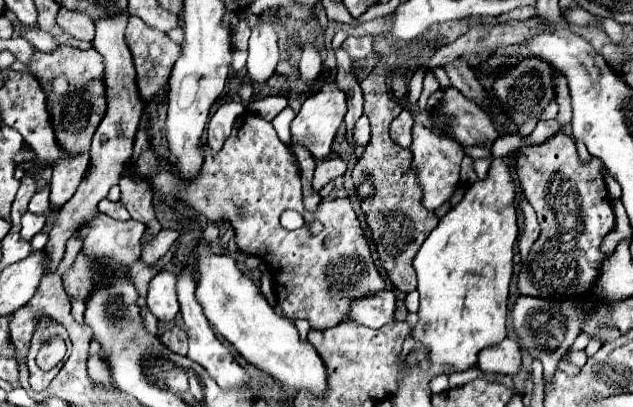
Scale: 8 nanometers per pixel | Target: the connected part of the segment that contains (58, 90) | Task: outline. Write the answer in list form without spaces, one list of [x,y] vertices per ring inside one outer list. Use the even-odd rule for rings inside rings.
[[[59,46],[55,54],[59,52],[83,52],[83,54],[69,54],[65,58],[71,58],[69,62],[59,62],[51,64],[55,60],[49,58],[49,54],[35,52],[31,62],[27,64],[29,72],[41,82],[45,94],[47,94],[47,106],[51,104],[51,120],[53,128],[57,134],[59,144],[71,152],[89,152],[91,148],[91,138],[103,118],[105,110],[105,94],[103,94],[103,60],[99,58],[99,52],[95,48],[91,50],[75,50],[71,46]],[[35,56],[37,56],[37,66],[35,66]]]

